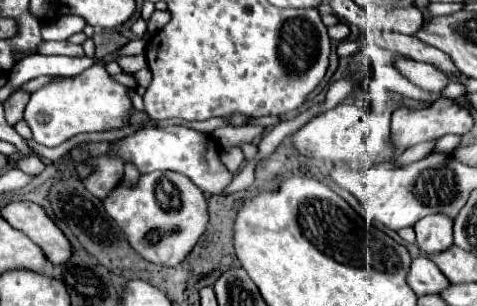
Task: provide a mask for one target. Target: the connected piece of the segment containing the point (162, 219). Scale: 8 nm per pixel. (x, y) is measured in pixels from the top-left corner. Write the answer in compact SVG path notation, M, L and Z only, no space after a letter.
M149 172L141 174L135 184L119 182L103 198L103 208L145 260L165 266L177 266L209 224L205 194L187 176L179 176L179 172Z

